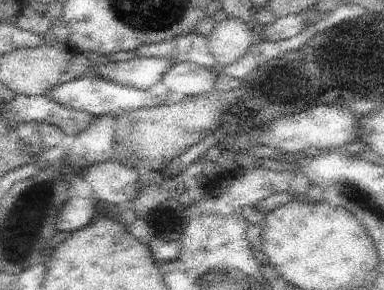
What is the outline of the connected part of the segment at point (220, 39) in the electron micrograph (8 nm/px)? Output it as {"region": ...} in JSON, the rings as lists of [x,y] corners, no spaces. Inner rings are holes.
{"region":[[[227,17],[223,22],[216,23],[213,32],[207,37],[207,42],[216,62],[226,67],[234,61],[243,60],[256,39],[247,22]]]}

